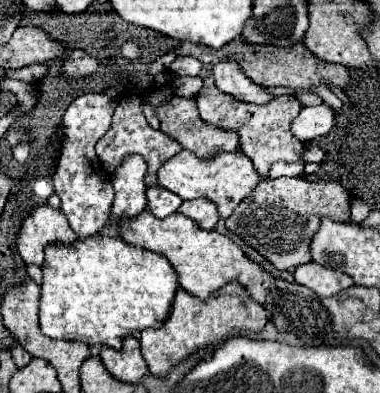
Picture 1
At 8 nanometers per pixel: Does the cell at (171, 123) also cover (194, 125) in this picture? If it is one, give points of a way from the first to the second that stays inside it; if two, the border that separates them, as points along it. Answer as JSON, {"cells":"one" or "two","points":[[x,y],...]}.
{"cells":"one","points":[[182,126]]}

